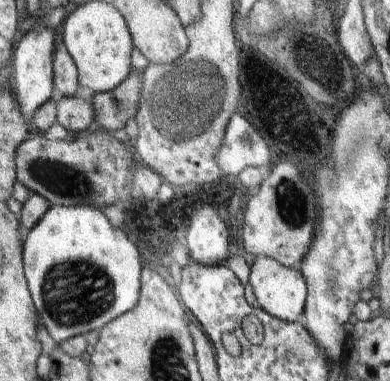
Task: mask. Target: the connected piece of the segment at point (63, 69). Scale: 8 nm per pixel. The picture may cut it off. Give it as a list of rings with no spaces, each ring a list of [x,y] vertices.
[[[65,44],[57,50],[55,76],[59,96],[76,97],[80,94],[81,72]]]

